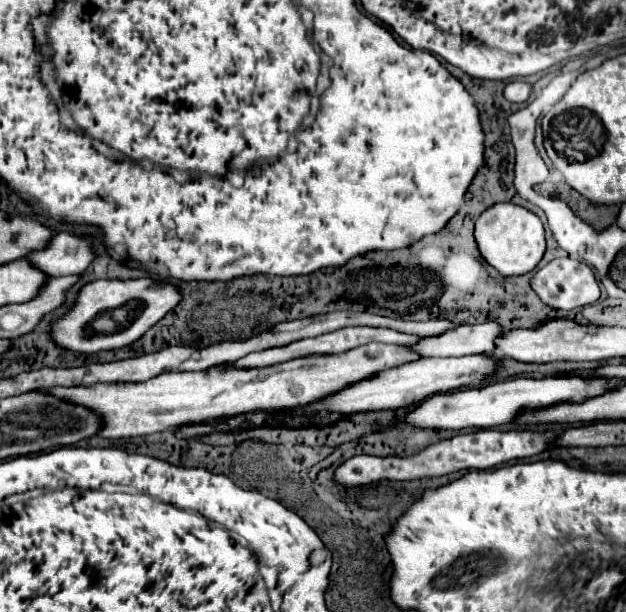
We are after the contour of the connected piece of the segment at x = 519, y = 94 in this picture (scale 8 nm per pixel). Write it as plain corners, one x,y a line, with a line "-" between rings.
514,80
514,82
508,82
506,88
504,88
504,96
508,102
526,102
528,96
532,92
532,86
526,84
526,82
520,82
520,80

